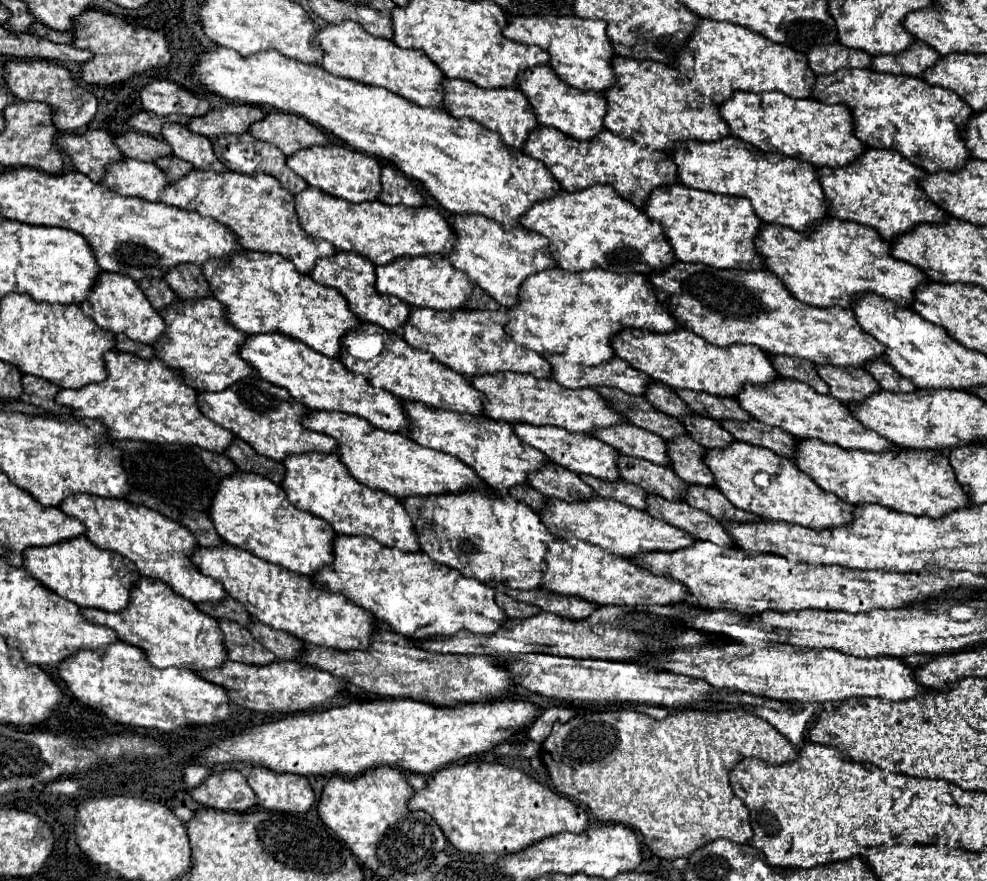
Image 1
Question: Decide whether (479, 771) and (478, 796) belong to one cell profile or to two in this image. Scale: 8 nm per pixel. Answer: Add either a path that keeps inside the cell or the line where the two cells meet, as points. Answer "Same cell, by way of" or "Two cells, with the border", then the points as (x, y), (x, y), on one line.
Same cell, by way of (472, 783)

